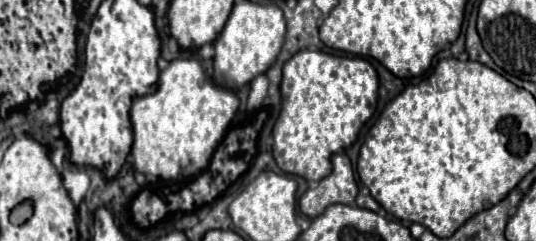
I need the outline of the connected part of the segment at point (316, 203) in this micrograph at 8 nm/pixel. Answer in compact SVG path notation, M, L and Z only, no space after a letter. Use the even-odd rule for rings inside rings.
M345 153L333 155L333 171L325 179L321 179L315 187L307 189L299 199L299 211L309 219L321 215L327 205L343 203L353 205L357 197L357 183L353 177L351 161Z

